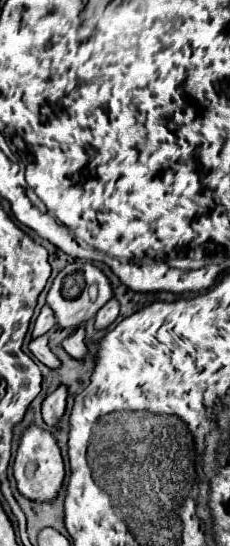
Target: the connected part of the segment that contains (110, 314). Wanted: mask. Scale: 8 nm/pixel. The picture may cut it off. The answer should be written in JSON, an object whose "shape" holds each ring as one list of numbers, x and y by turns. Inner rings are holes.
{"shape":[[112,298,100,312,98,312,98,316,96,316,96,330,108,330,114,322,116,322,116,318,118,318,118,302,116,302,116,298]]}

